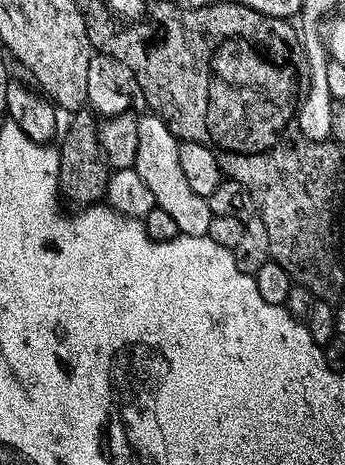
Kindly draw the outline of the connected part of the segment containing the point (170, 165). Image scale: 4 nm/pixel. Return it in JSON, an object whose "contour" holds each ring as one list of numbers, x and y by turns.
{"contour":[[160,115,142,117,139,122,138,158,136,171,145,182,156,205,177,222,180,233,189,237,208,237,214,220,210,201,192,190,180,162,181,142]]}

